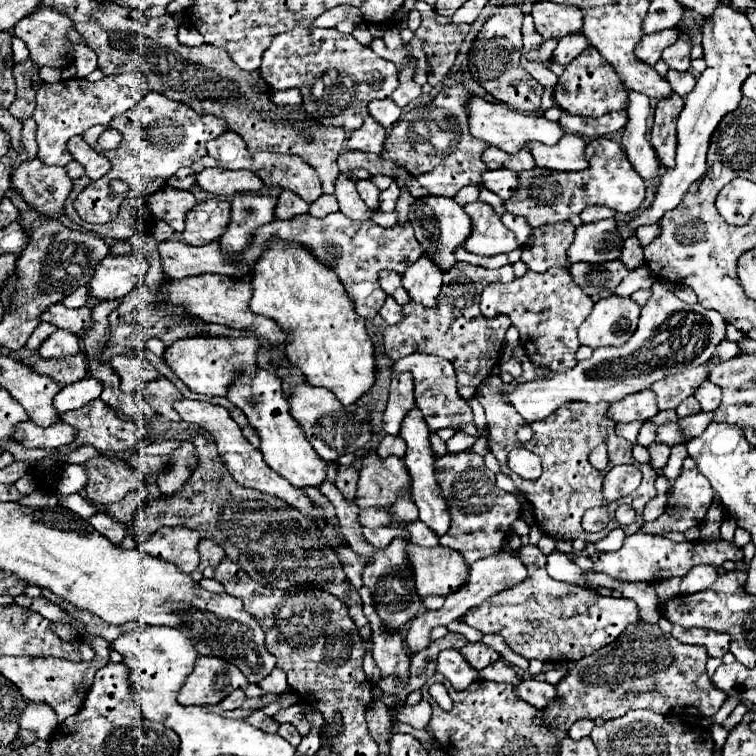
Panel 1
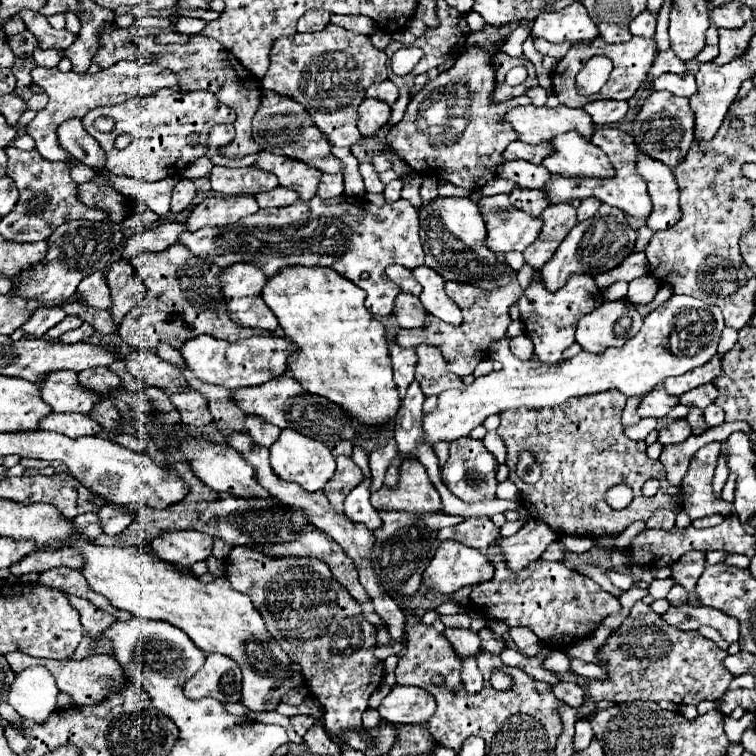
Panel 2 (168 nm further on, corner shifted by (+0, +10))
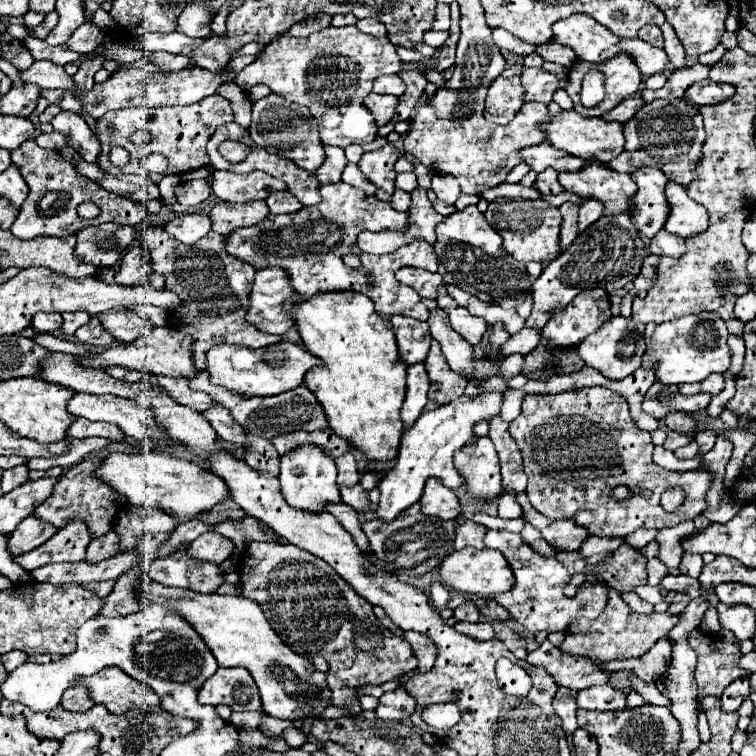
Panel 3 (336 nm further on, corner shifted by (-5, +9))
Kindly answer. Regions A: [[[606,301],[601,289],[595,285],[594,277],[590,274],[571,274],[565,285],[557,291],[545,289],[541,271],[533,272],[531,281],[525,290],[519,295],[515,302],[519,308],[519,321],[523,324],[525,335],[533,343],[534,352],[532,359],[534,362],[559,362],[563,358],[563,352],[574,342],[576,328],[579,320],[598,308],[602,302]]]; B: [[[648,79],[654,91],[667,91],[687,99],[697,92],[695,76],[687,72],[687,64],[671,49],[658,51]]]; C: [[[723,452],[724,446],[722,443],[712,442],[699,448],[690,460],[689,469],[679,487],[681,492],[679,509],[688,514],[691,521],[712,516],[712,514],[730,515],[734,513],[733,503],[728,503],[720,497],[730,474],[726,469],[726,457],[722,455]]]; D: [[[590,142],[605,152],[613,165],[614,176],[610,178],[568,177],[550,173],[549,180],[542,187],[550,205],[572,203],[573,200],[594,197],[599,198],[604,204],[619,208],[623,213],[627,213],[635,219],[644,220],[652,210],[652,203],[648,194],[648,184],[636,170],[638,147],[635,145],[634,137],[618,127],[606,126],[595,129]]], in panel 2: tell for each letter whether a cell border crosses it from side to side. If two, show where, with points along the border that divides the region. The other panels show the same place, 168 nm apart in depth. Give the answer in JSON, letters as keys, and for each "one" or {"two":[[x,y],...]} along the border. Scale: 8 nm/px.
{"A":"one","B":{"two":[[686,72],[675,73],[666,71],[657,74],[649,80]]},"C":{"two":[[722,455],[717,460],[711,481],[712,492],[719,497]]},"D":"one"}

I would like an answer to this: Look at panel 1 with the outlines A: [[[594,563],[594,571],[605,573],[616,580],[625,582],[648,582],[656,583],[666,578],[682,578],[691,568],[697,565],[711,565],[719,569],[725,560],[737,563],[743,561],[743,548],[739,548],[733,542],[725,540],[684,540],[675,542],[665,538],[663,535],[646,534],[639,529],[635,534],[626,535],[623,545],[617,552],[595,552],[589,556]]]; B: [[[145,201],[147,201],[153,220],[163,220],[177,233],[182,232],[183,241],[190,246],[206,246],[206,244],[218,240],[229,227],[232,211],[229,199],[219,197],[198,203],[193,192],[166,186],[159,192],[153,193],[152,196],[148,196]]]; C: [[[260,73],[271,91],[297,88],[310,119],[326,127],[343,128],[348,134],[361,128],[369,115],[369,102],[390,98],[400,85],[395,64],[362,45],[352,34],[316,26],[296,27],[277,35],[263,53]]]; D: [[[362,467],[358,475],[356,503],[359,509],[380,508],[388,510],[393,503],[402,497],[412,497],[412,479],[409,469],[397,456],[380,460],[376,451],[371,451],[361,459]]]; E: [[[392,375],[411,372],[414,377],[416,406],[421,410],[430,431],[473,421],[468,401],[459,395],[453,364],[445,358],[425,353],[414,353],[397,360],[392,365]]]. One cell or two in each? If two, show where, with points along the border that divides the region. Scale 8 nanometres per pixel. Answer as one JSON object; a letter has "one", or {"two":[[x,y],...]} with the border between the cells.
{"A":"one","B":{"two":[[198,203],[185,216],[183,232]]},"C":"one","D":"one","E":"one"}

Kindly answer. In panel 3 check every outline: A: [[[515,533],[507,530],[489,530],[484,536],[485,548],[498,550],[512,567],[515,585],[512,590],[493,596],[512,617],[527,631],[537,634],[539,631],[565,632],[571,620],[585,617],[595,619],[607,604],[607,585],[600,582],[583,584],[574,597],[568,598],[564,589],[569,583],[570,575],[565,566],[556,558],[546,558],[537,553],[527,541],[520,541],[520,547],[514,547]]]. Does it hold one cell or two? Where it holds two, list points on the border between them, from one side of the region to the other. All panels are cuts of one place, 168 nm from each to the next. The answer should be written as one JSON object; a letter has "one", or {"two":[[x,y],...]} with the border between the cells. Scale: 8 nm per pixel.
{"A":"one"}

